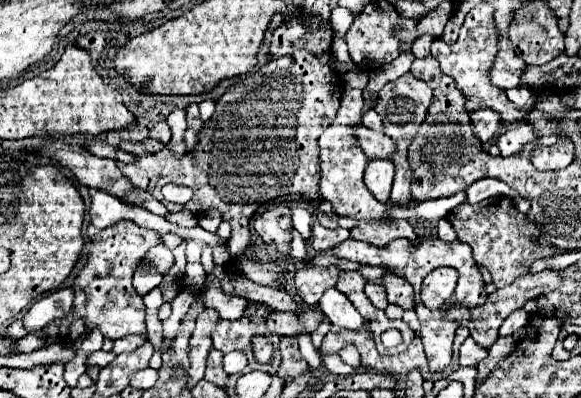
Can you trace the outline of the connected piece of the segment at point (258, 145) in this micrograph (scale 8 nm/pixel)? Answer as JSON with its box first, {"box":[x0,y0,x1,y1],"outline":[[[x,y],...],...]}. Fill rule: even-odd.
{"box":[117,49,343,271],"outline":[[[305,49],[295,51],[291,57],[279,57],[279,59],[269,59],[267,65],[263,65],[257,73],[249,75],[247,79],[239,81],[233,85],[217,103],[217,111],[209,123],[199,133],[199,141],[195,147],[195,153],[187,153],[181,159],[177,159],[169,145],[165,145],[159,153],[155,155],[143,155],[137,157],[137,163],[123,165],[117,163],[121,173],[129,177],[129,181],[143,191],[149,191],[157,201],[161,201],[171,213],[181,211],[181,209],[191,209],[197,213],[209,211],[209,207],[217,207],[223,213],[223,219],[231,223],[231,241],[229,241],[229,255],[231,261],[227,263],[229,271],[235,271],[235,261],[245,253],[245,249],[251,245],[251,231],[249,231],[249,219],[255,213],[243,213],[243,207],[227,207],[229,203],[239,203],[239,205],[249,205],[249,203],[269,203],[277,197],[297,193],[305,201],[313,201],[313,207],[317,209],[321,203],[321,193],[319,193],[319,147],[317,139],[323,133],[325,127],[333,123],[337,117],[339,101],[343,93],[343,83],[341,77],[335,69],[325,67],[319,59],[315,59],[311,53]],[[167,183],[175,185],[185,185],[193,189],[193,197],[185,205],[173,205],[163,199],[161,189]]]}

